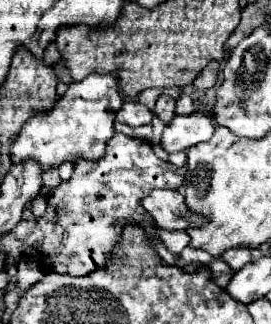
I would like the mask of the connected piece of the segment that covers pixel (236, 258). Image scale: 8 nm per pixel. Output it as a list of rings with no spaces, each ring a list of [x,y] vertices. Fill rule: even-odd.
[[[235,246],[231,250],[225,250],[221,258],[231,266],[231,270],[237,272],[239,268],[243,268],[245,264],[251,262],[251,248],[247,248],[247,246]]]

